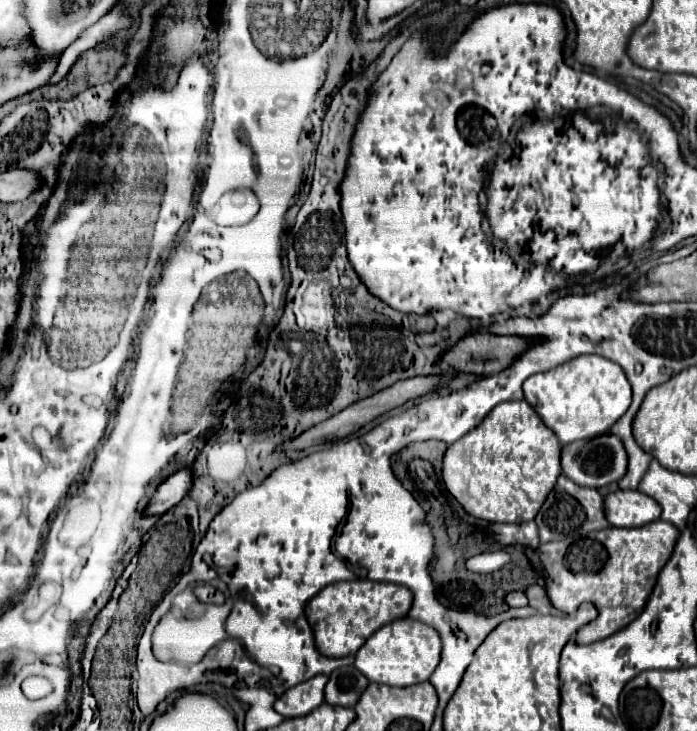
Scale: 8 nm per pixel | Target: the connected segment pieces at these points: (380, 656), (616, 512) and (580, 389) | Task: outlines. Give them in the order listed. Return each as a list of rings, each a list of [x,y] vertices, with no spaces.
[[[409,617],[397,619],[385,625],[383,629],[375,631],[355,655],[355,667],[363,671],[363,675],[367,675],[369,681],[393,687],[407,687],[421,681],[429,681],[439,661],[441,661],[439,633],[433,627],[413,621]]]
[[[619,489],[605,497],[605,515],[613,527],[643,527],[661,517],[661,507],[641,491]]]
[[[581,355],[547,373],[531,375],[523,383],[523,391],[525,401],[537,409],[545,425],[559,437],[561,445],[605,435],[625,415],[633,395],[623,369],[597,355]]]

